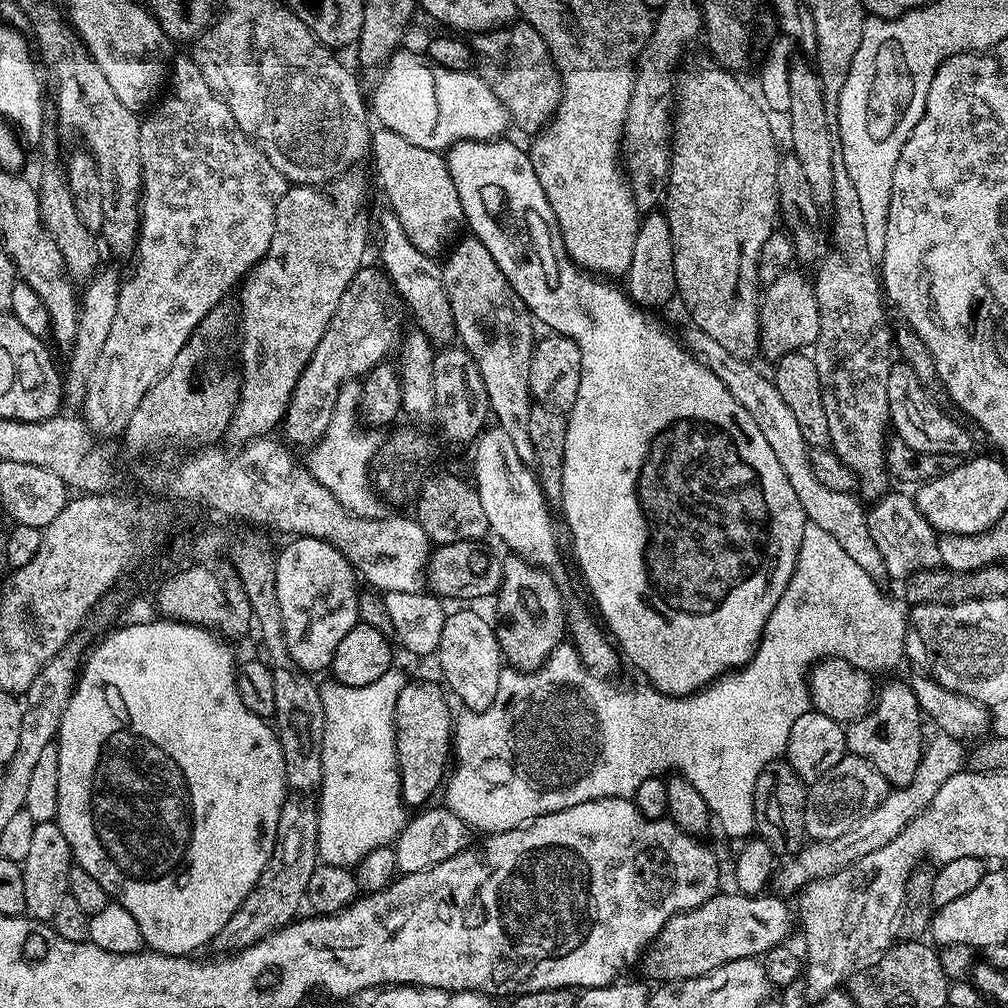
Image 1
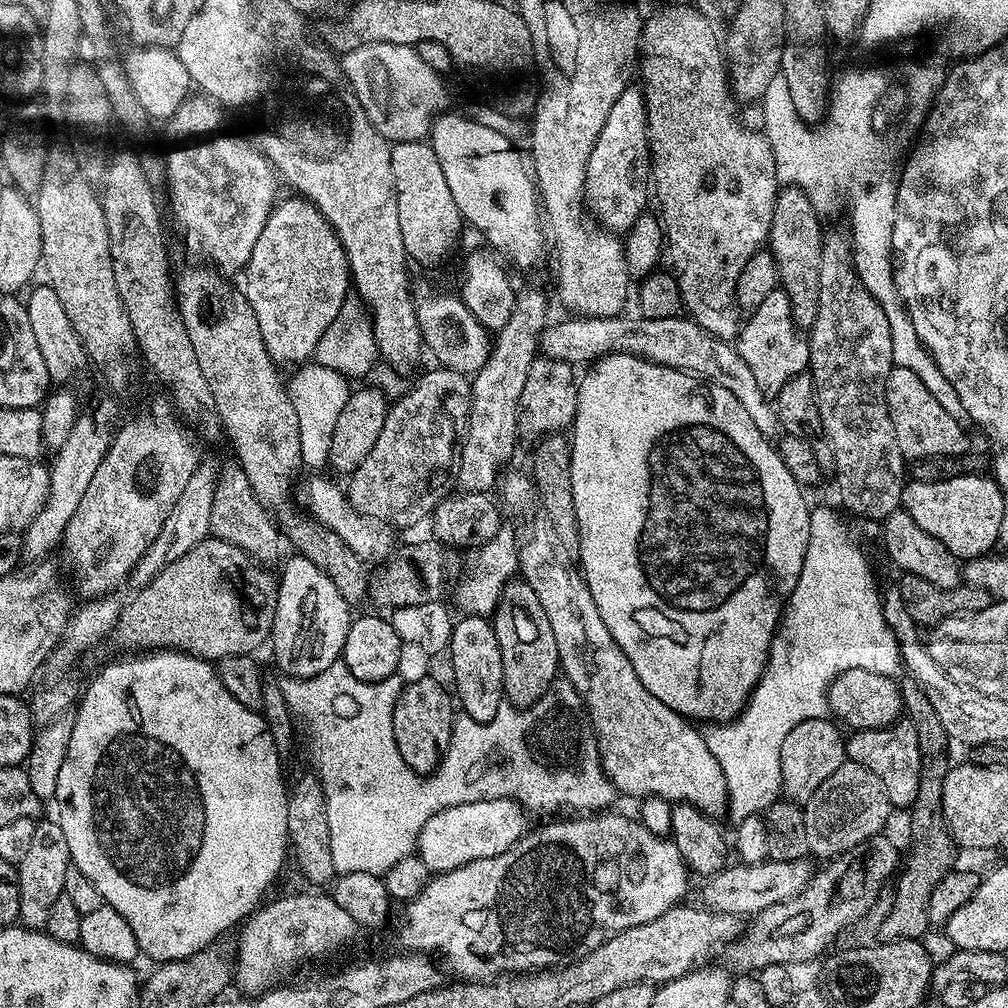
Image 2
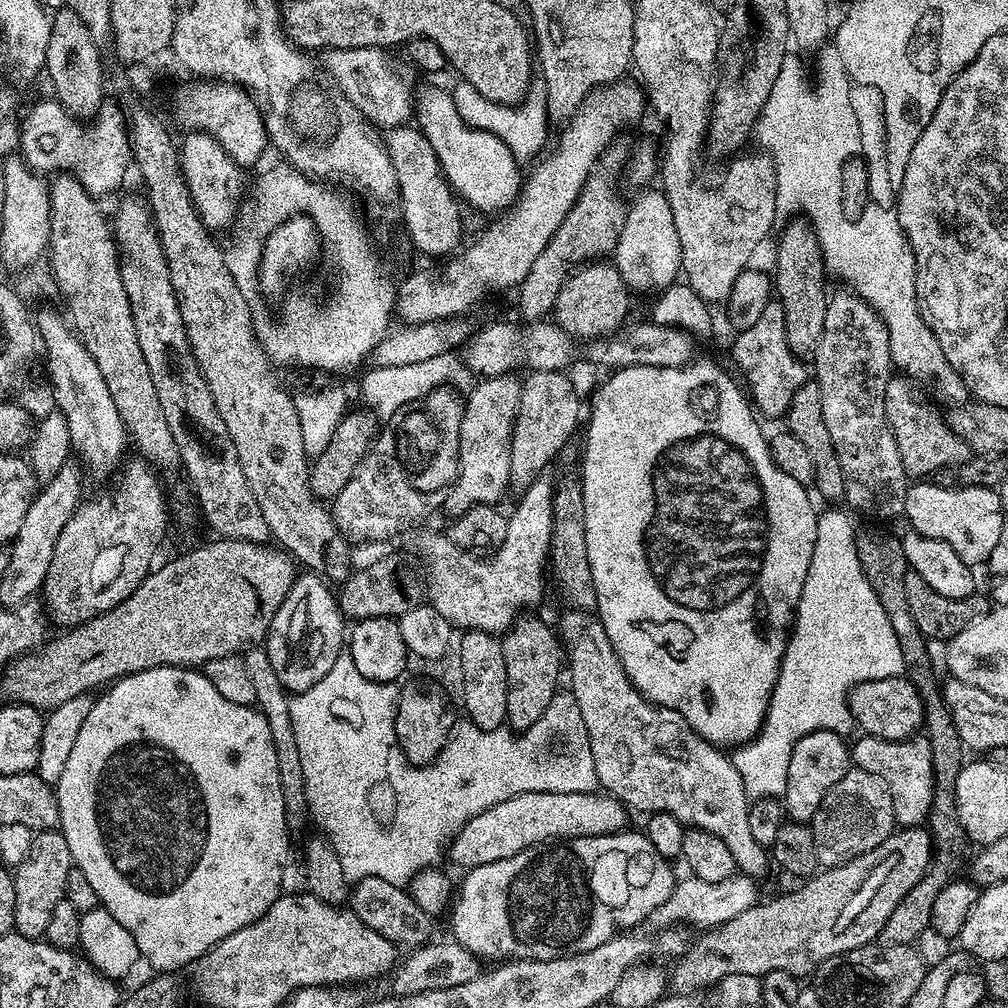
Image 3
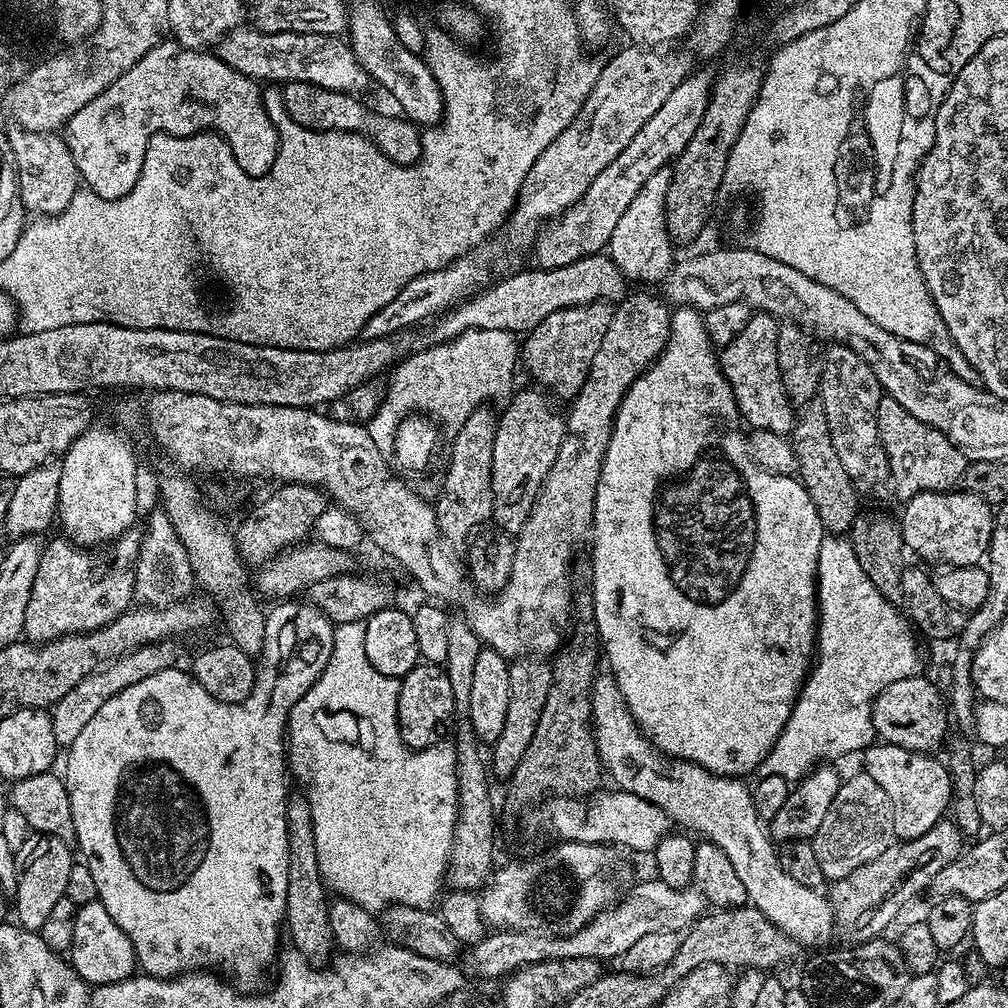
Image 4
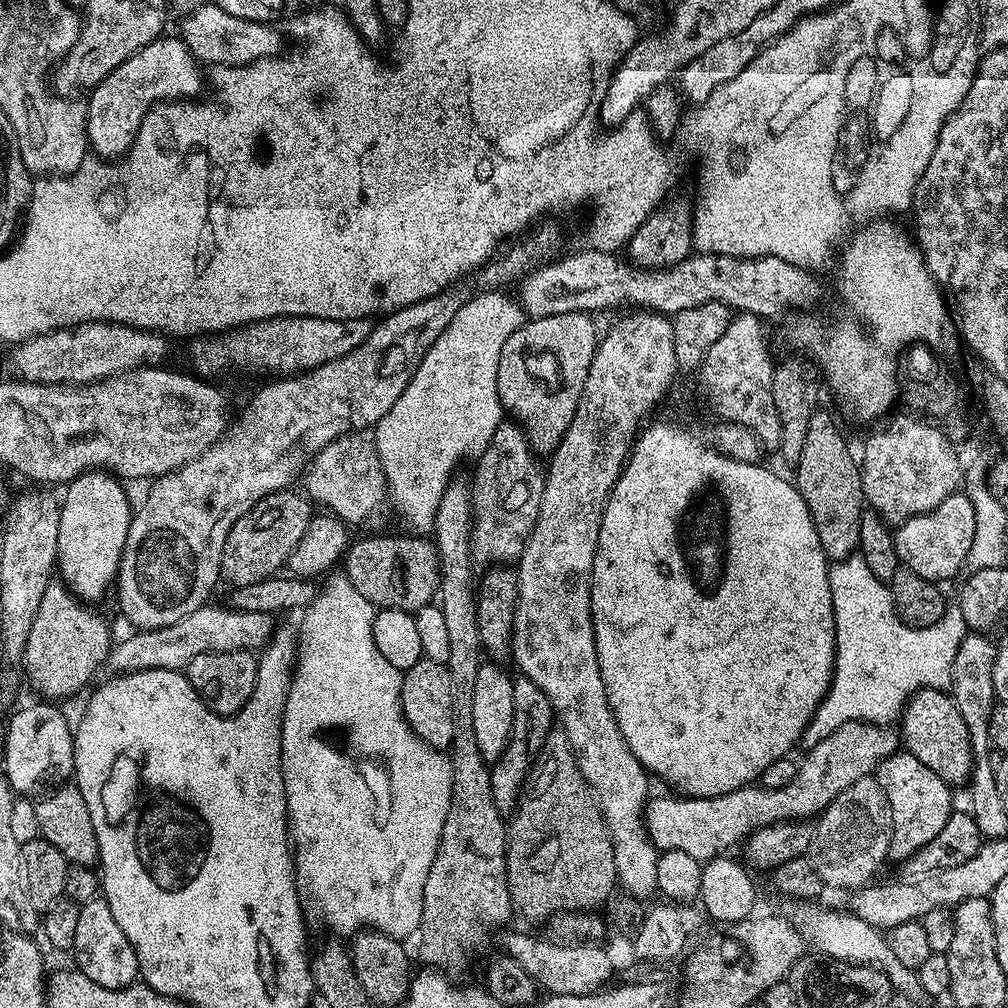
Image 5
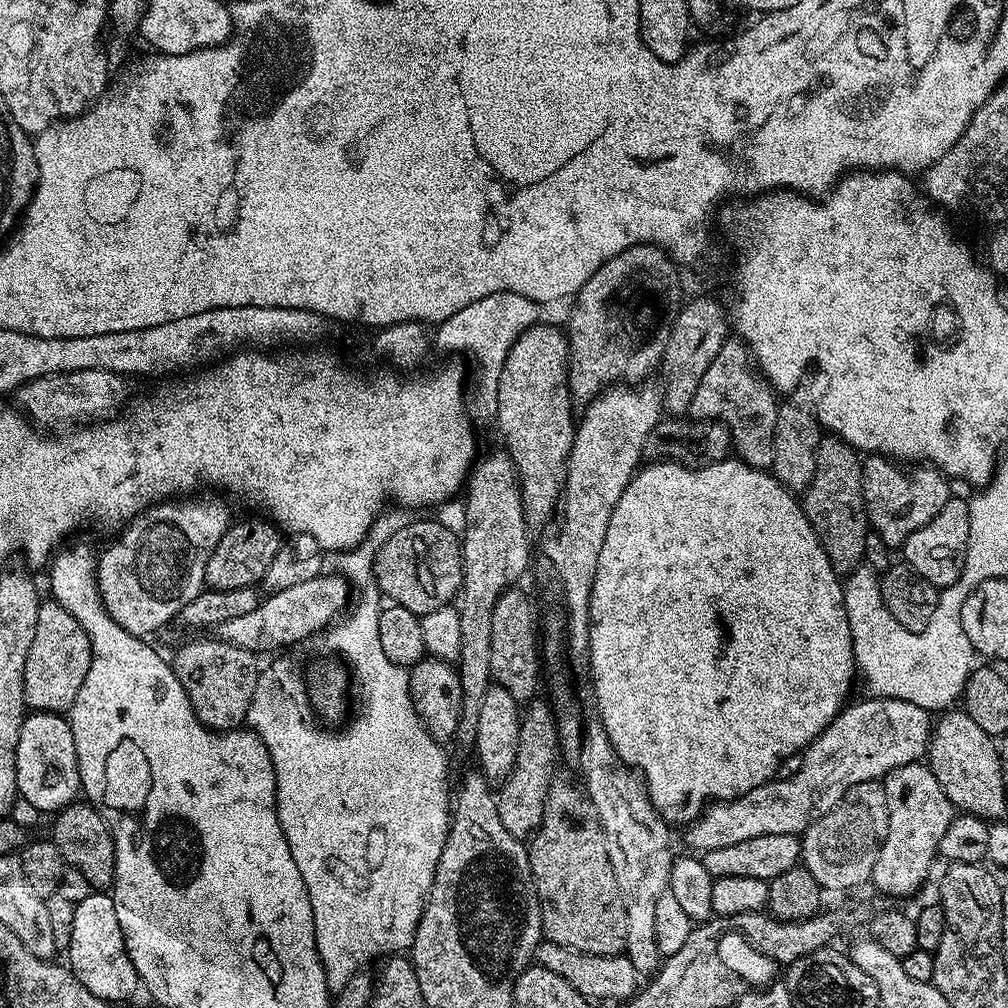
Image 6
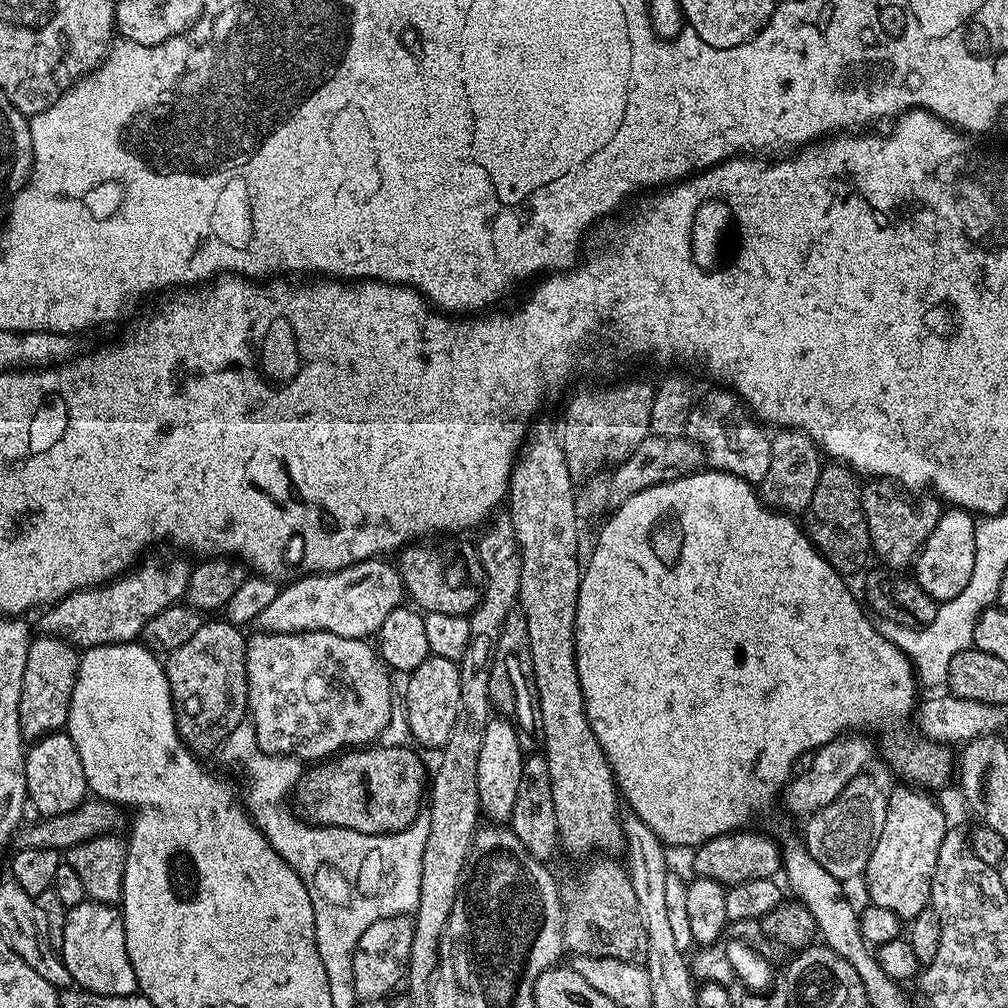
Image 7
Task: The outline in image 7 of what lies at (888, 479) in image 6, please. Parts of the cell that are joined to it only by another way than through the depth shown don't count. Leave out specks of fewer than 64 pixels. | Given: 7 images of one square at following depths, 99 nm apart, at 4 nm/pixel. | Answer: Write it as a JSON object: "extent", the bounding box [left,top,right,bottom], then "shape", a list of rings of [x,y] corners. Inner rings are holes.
{"extent":[861,478,942,569],"shape":[[[872,478],[861,487],[862,510],[866,514],[866,526],[870,530],[870,542],[875,559],[880,559],[885,569],[904,568],[915,561],[921,546],[930,538],[934,522],[938,522],[942,511],[939,499],[928,498],[921,504],[904,500],[905,493],[893,481]]]}

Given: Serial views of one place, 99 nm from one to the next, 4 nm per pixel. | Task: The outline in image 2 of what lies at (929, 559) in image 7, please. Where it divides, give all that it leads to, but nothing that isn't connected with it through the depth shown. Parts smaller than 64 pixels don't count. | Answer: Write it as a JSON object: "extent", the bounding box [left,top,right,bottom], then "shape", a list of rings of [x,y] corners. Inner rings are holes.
{"extent":[900,474,1006,562],"shape":[[[988,474],[959,476],[942,482],[909,479],[902,490],[900,502],[903,512],[910,514],[910,518],[926,530],[926,534],[938,538],[950,554],[964,562],[976,556],[985,556],[1000,544],[1002,510],[1005,507],[1006,498],[1002,490]]]}

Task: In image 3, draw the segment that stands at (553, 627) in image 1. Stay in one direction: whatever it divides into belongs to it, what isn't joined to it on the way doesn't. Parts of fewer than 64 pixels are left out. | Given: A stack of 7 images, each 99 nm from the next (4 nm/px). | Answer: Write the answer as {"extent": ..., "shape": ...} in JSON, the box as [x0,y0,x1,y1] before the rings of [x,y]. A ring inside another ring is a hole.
{"extent":[502,619,566,732],"shape":[[[517,619],[502,636],[502,654],[506,658],[506,724],[516,732],[524,732],[546,714],[546,706],[550,706],[558,691],[556,683],[566,660],[562,640],[560,644],[542,621],[524,619]]]}

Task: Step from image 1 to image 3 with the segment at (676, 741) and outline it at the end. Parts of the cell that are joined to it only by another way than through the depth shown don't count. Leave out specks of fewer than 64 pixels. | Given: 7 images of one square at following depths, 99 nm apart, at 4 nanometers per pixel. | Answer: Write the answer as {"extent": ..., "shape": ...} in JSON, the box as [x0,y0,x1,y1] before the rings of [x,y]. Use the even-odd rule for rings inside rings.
{"extent":[730,506,905,799],"shape":[[[828,506],[828,509],[821,511],[816,518],[818,526],[818,538],[814,538],[814,554],[810,558],[810,570],[806,570],[806,582],[802,586],[802,594],[796,603],[796,614],[794,617],[794,627],[791,629],[788,637],[788,645],[784,651],[784,657],[780,663],[778,670],[778,678],[776,685],[772,691],[772,696],[768,700],[768,712],[764,715],[764,725],[760,727],[760,732],[753,740],[747,744],[739,745],[731,753],[730,759],[734,767],[738,770],[738,774],[742,776],[742,786],[746,790],[746,794],[751,799],[783,797],[786,790],[786,770],[790,766],[790,754],[794,750],[794,746],[798,742],[798,738],[806,738],[806,734],[817,732],[818,730],[830,730],[836,732],[839,736],[847,737],[848,731],[853,731],[854,721],[852,719],[852,711],[849,708],[849,696],[853,688],[858,687],[862,682],[870,682],[878,678],[894,678],[895,676],[905,675],[905,666],[902,656],[902,648],[899,645],[898,637],[891,629],[890,620],[887,618],[885,610],[882,608],[878,597],[874,594],[873,587],[866,582],[866,575],[862,572],[862,565],[858,562],[858,553],[855,550],[855,540],[858,533],[857,526],[852,525],[852,520],[847,516],[847,511],[839,512],[836,506]]]}

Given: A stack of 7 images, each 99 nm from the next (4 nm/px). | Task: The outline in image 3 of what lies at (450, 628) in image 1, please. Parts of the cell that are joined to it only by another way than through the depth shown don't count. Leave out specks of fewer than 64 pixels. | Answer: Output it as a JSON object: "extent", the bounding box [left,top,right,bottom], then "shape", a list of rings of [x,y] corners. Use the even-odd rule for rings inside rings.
{"extent":[459,630,506,730],"shape":[[[468,630],[459,637],[460,676],[464,679],[464,708],[467,719],[482,730],[505,727],[506,714],[506,658],[502,654],[502,640],[499,635]]]}

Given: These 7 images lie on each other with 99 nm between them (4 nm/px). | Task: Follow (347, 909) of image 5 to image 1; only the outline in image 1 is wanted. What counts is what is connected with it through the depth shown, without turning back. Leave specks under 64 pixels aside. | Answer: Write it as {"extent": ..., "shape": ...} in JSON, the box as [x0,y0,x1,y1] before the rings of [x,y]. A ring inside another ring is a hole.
{"extent":[316,642,662,868],"shape":[[[568,642],[560,643],[549,654],[548,661],[541,668],[535,668],[533,672],[517,672],[515,668],[505,667],[500,673],[500,685],[498,686],[498,694],[494,694],[494,702],[490,702],[490,706],[481,712],[464,710],[461,711],[461,716],[459,713],[455,717],[454,767],[446,780],[446,792],[448,788],[447,807],[457,813],[466,814],[467,823],[475,831],[477,828],[480,834],[491,834],[523,828],[532,820],[542,818],[546,814],[554,814],[558,810],[566,810],[570,806],[578,806],[582,802],[601,800],[602,798],[618,798],[619,796],[631,798],[638,790],[638,786],[642,786],[642,782],[646,782],[646,778],[655,776],[661,771],[659,768],[662,745],[656,739],[653,729],[646,723],[638,704],[638,709],[636,709],[635,702],[626,693],[619,692],[614,685],[608,683],[612,682],[588,671],[586,665],[580,661],[580,655]],[[399,667],[389,668],[378,682],[370,686],[342,686],[335,682],[319,685],[322,710],[325,712],[325,728],[322,734],[322,776],[318,789],[318,834],[316,851],[326,864],[348,868],[359,863],[364,856],[379,848],[387,848],[399,836],[410,816],[400,799],[400,770],[396,767],[396,696],[400,693]]]}

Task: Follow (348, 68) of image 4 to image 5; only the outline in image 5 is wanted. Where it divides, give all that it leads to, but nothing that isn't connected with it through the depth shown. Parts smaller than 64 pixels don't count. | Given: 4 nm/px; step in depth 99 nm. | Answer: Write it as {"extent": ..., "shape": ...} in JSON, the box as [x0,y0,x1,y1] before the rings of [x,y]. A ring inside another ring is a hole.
{"extent":[179,2,285,68],"shape":[[[215,2],[201,3],[191,9],[181,26],[179,35],[192,56],[205,65],[222,68],[241,68],[244,64],[252,64],[256,60],[276,58],[281,55],[285,37],[275,31],[271,24],[255,24],[242,18],[234,18],[234,14],[226,14]]]}

